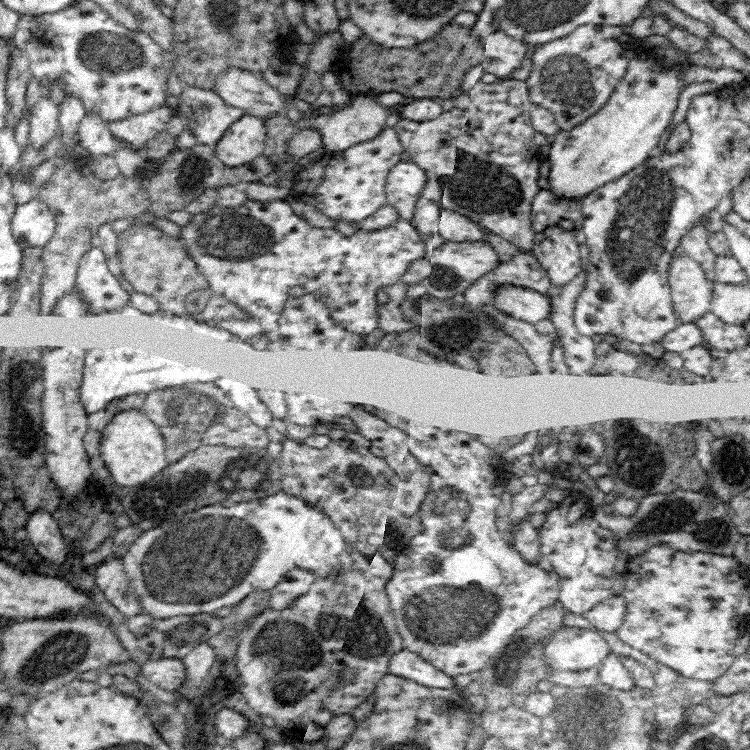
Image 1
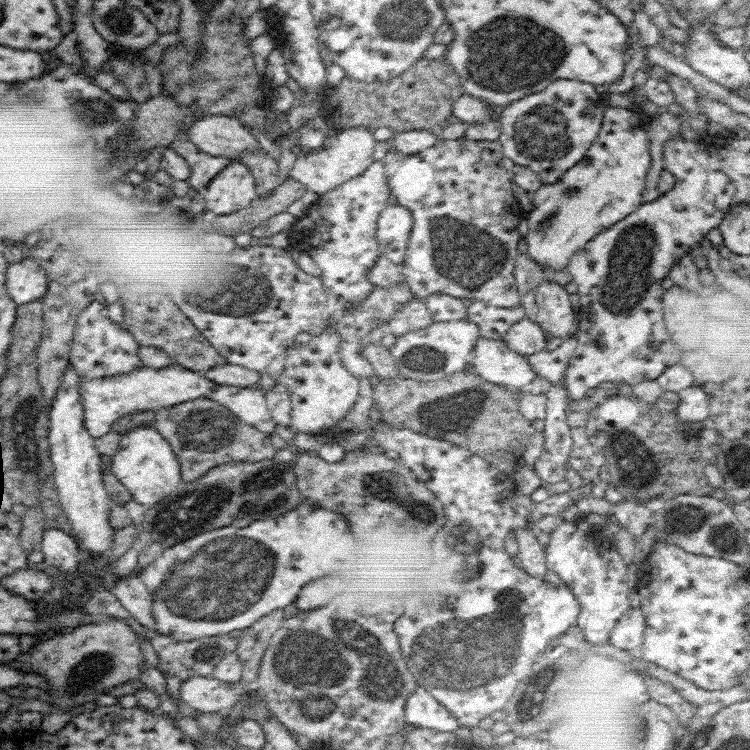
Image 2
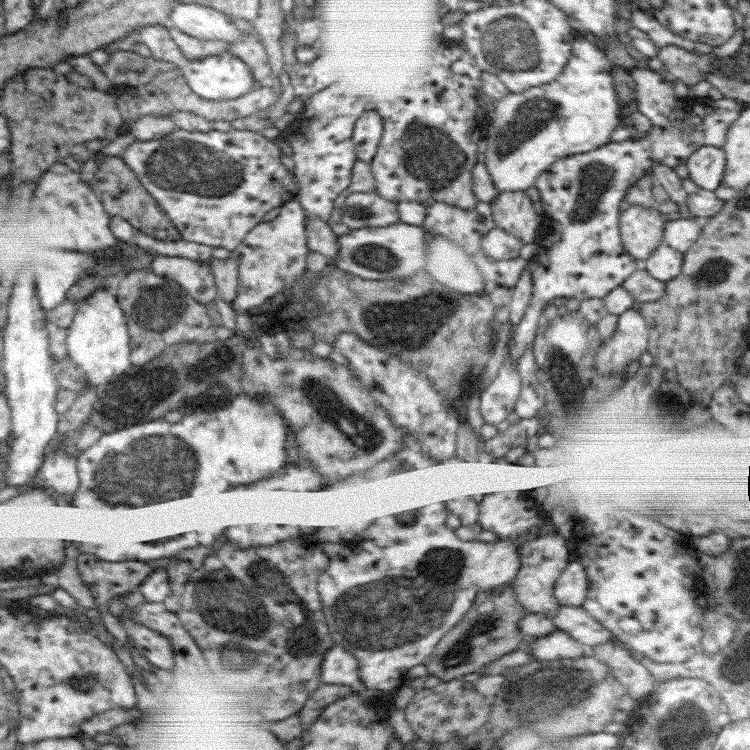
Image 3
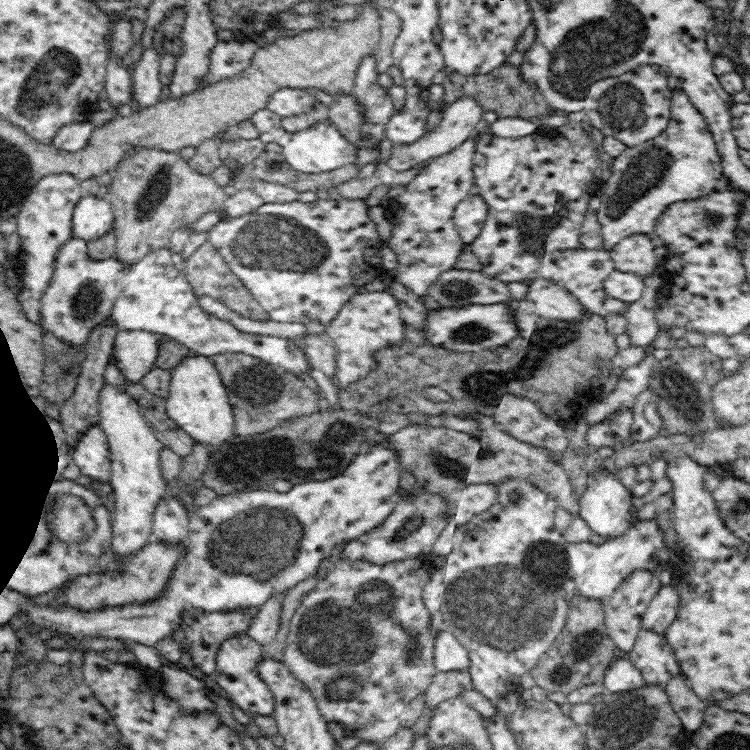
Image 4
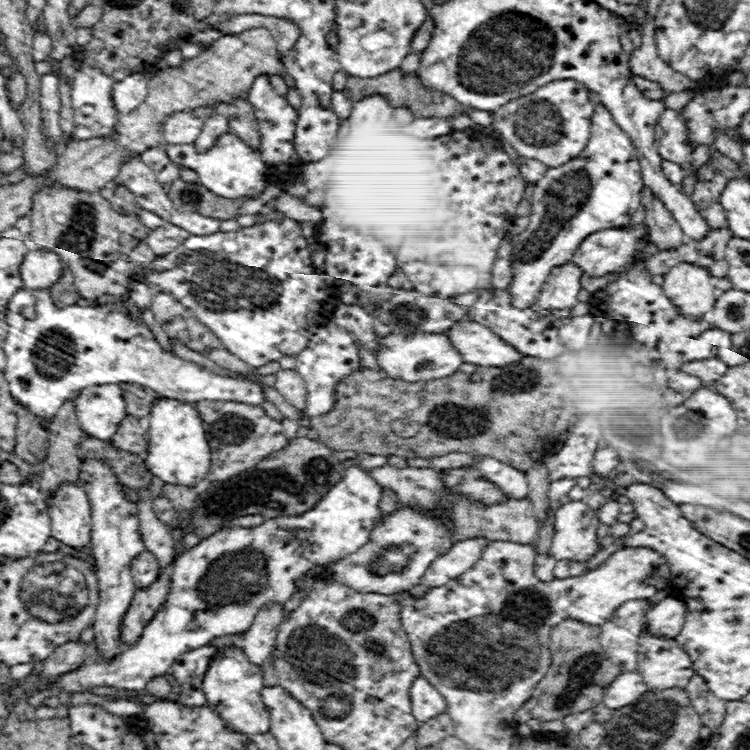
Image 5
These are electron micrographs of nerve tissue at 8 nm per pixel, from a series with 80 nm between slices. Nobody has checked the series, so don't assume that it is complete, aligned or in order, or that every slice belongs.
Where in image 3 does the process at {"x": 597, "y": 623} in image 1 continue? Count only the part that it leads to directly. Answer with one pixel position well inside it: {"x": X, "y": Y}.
{"x": 571, "y": 589}

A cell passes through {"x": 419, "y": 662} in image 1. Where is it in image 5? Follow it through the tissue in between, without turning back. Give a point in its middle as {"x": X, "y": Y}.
{"x": 426, "y": 702}

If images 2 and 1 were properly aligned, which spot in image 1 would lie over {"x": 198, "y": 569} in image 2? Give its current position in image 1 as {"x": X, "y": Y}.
{"x": 181, "y": 550}

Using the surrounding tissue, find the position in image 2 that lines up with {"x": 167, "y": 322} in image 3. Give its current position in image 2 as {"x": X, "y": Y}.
{"x": 220, "y": 442}

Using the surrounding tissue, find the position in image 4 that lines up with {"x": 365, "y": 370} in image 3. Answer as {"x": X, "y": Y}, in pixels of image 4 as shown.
{"x": 468, "y": 426}

